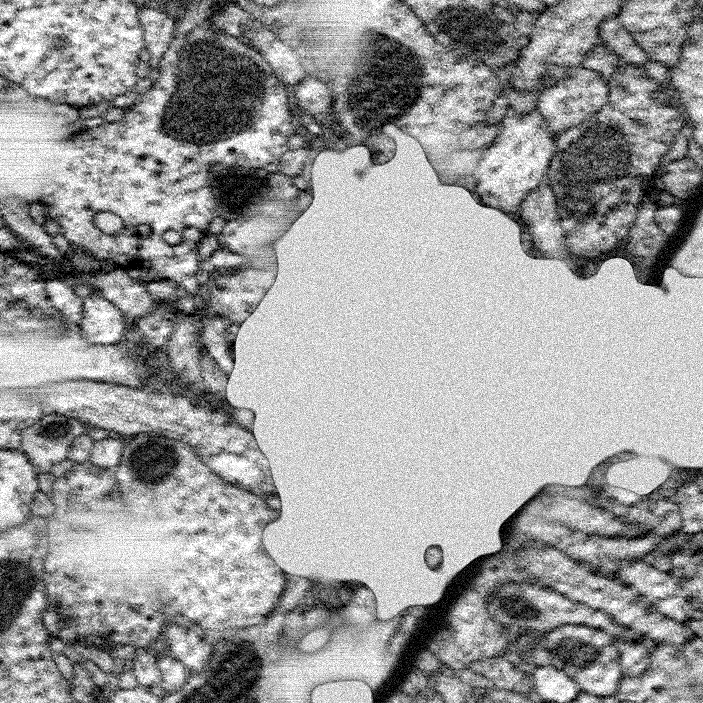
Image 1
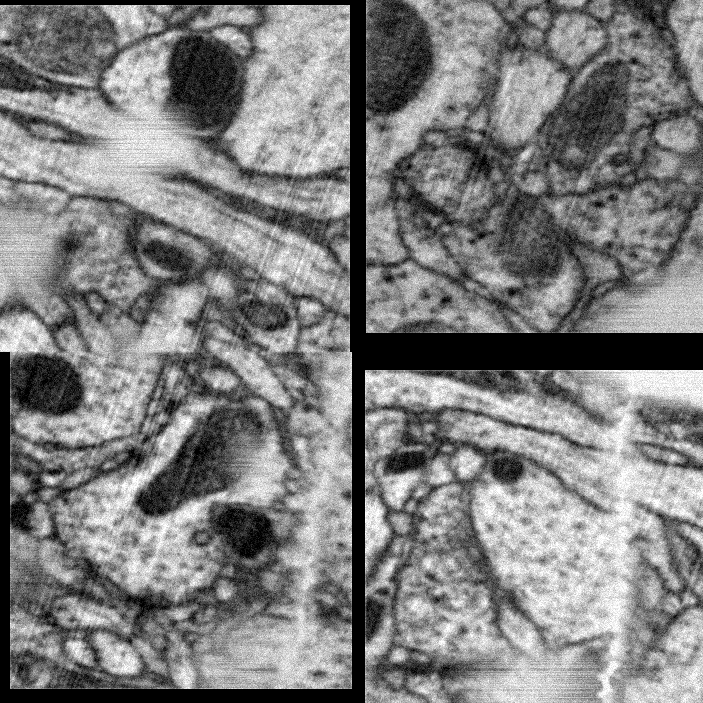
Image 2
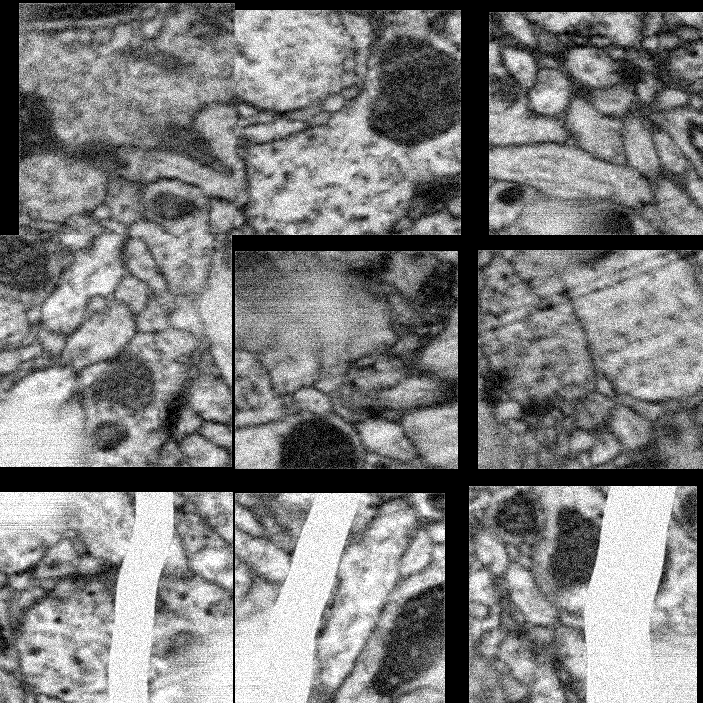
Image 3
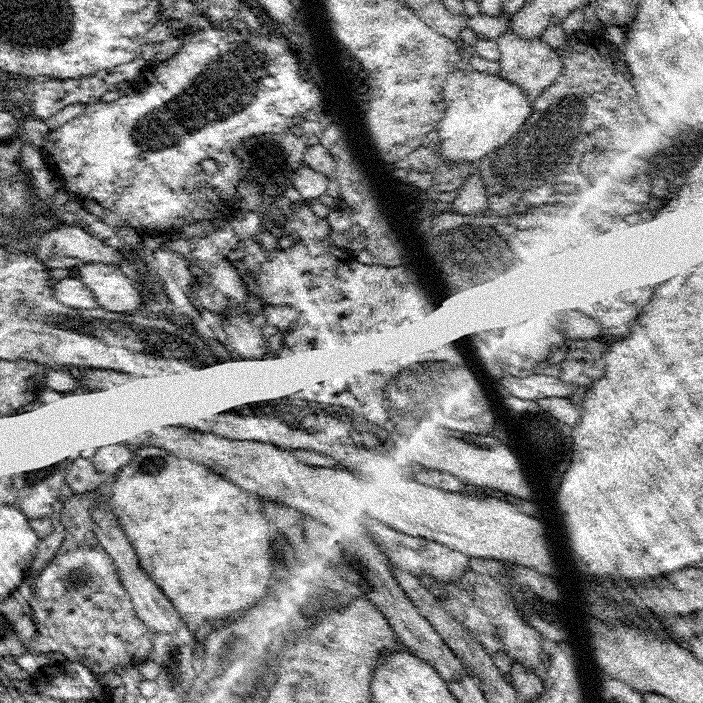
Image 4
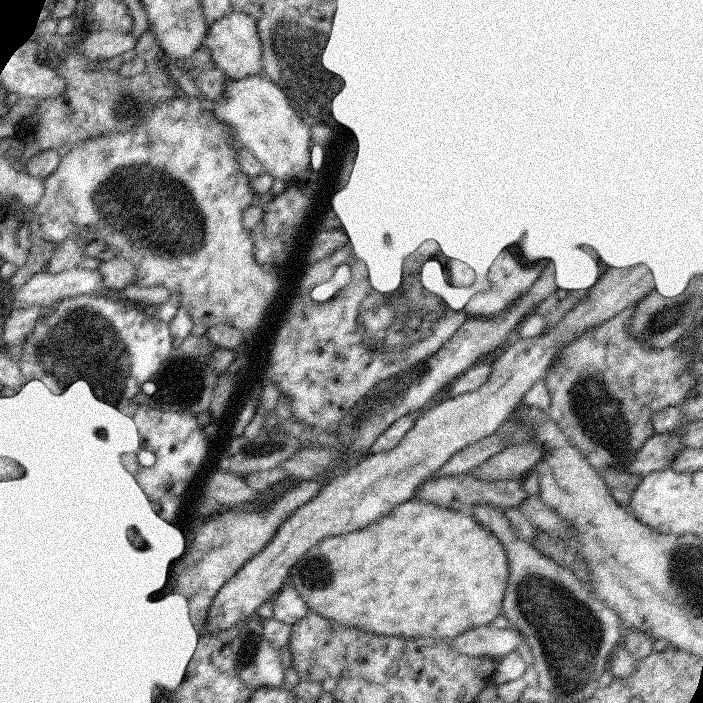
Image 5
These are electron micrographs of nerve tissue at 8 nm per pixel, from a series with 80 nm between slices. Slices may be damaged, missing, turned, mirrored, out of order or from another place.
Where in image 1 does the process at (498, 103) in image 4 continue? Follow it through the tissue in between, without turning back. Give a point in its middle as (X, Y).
(519, 159)

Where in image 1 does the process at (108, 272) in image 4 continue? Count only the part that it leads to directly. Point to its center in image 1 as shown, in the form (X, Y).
(103, 323)

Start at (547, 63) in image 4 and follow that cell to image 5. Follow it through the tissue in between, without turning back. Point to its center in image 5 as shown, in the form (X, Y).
(234, 40)

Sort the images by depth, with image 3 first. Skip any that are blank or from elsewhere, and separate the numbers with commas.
3, 1, 5, 2, 4

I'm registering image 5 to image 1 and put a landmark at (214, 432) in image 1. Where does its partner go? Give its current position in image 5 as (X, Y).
(323, 511)

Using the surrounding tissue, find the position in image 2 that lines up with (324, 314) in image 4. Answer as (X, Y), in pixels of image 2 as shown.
(306, 660)

